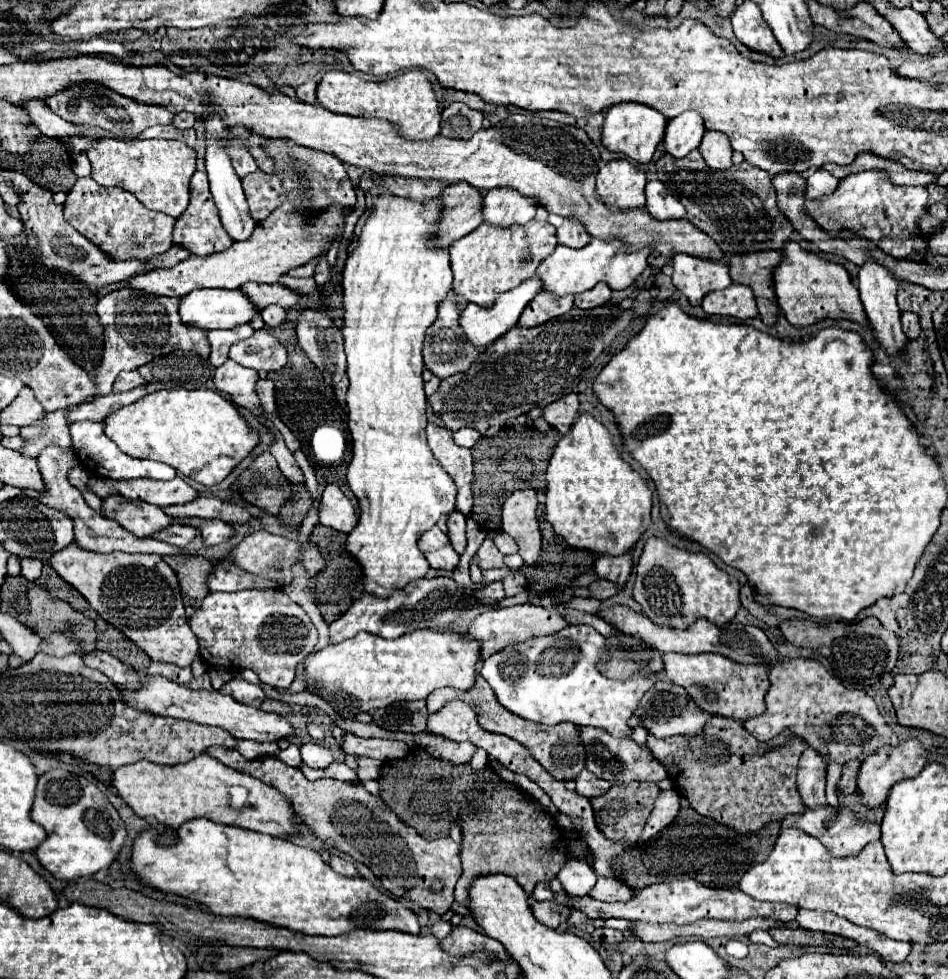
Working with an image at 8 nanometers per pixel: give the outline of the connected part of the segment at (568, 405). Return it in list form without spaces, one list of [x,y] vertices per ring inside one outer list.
[[[568,393],[568,395],[564,395],[564,399],[558,399],[546,407],[542,407],[542,417],[554,429],[558,429],[562,435],[568,433],[576,415],[578,415],[578,395],[576,393]]]

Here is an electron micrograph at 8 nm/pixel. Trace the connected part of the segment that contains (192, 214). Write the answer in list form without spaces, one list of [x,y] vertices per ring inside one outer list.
[[[196,171],[192,175],[192,181],[190,181],[190,205],[188,205],[188,209],[176,221],[176,227],[174,227],[174,243],[186,247],[190,253],[200,255],[200,257],[226,251],[234,243],[232,237],[224,231],[222,221],[220,221],[220,215],[218,215],[218,209],[214,205],[214,199],[210,197],[206,171]]]

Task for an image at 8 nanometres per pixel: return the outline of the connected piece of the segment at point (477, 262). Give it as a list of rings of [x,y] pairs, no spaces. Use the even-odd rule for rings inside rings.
[[[532,221],[528,225],[512,225],[512,227],[482,223],[472,233],[450,245],[454,271],[452,289],[470,303],[492,305],[498,293],[520,285],[524,279],[536,273],[540,261],[546,255],[550,255],[558,245],[554,231],[556,229],[548,221]],[[530,225],[534,225],[534,231],[528,231]]]

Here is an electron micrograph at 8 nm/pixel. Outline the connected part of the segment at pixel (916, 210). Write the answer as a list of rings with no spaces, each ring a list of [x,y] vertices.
[[[872,169],[848,175],[840,181],[838,189],[822,201],[808,201],[806,211],[822,229],[830,231],[830,235],[838,235],[840,229],[848,227],[856,235],[876,241],[884,253],[896,259],[914,259],[926,253],[926,233],[918,221],[928,213],[928,199],[930,193],[926,187],[894,185],[886,171]]]

